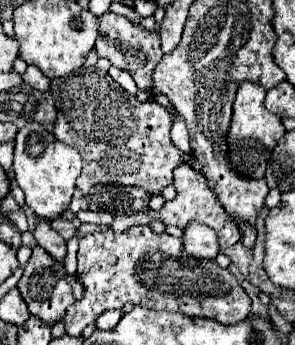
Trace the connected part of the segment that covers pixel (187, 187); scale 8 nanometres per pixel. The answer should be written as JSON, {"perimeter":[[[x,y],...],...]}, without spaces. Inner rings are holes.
{"perimeter":[[[180,163],[180,167],[174,169],[174,187],[176,187],[176,197],[168,203],[164,203],[164,207],[156,213],[156,219],[162,221],[164,225],[176,225],[180,229],[184,229],[190,221],[200,221],[208,227],[212,227],[218,235],[218,243],[220,247],[232,247],[234,243],[240,241],[240,231],[236,227],[236,223],[226,215],[222,203],[218,201],[218,197],[210,191],[208,183],[204,183],[204,175],[196,173],[190,165]]]}

